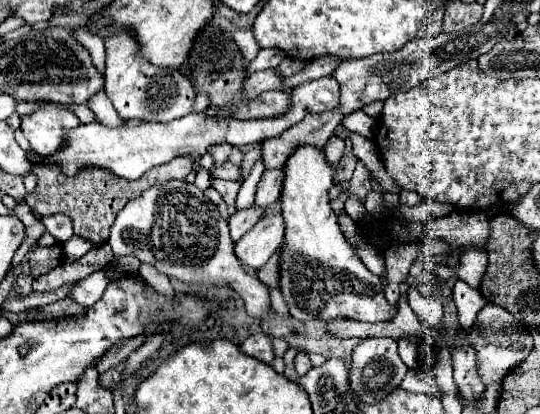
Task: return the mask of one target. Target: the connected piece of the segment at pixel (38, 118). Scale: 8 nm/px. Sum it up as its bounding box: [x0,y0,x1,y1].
[22,104,80,156]

